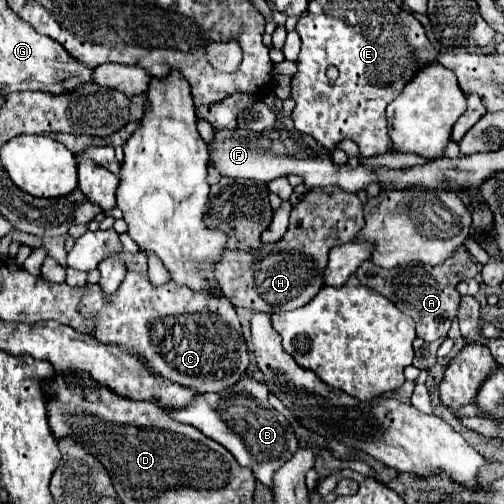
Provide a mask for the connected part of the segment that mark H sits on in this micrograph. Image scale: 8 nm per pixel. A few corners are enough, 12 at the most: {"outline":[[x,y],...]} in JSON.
{"outline":[[313,188],[287,234],[225,250],[233,306],[287,312],[323,288],[333,246],[363,228],[357,194]]}

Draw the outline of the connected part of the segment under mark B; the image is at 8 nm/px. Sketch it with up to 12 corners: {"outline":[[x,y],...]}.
{"outline":[[265,384],[199,394],[169,414],[223,444],[273,490],[297,452]]}

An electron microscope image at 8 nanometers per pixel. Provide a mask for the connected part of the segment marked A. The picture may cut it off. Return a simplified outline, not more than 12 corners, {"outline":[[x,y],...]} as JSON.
{"outline":[[465,246],[437,264],[385,270],[367,260],[363,286],[411,316],[425,342],[447,336],[477,274]]}

